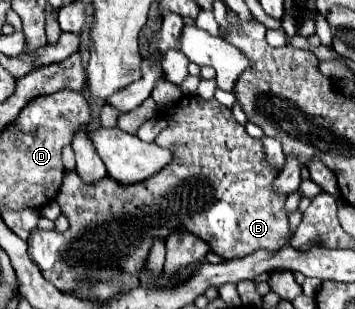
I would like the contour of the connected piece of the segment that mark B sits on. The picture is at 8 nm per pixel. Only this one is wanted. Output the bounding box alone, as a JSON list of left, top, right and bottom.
[28,95,288,291]

